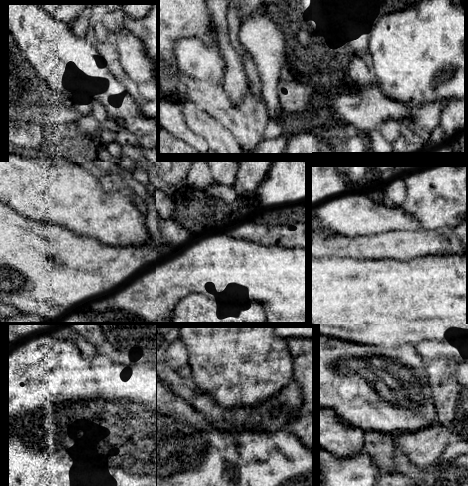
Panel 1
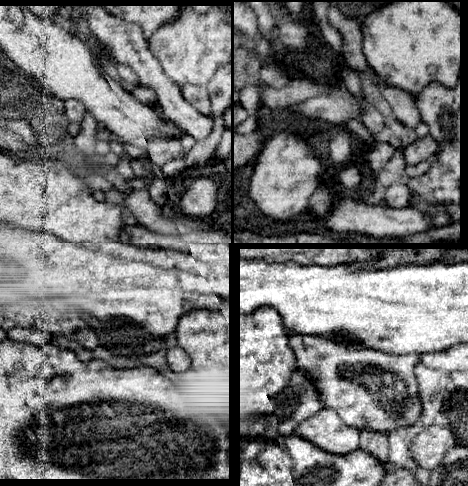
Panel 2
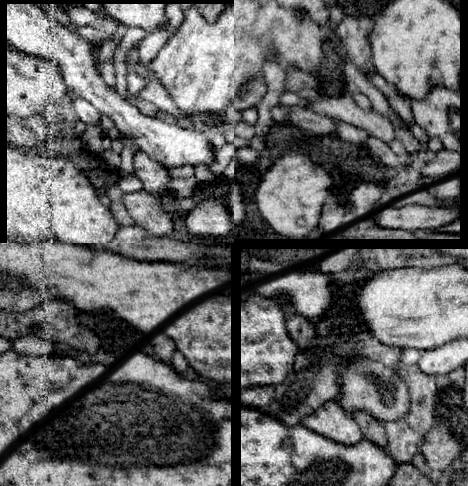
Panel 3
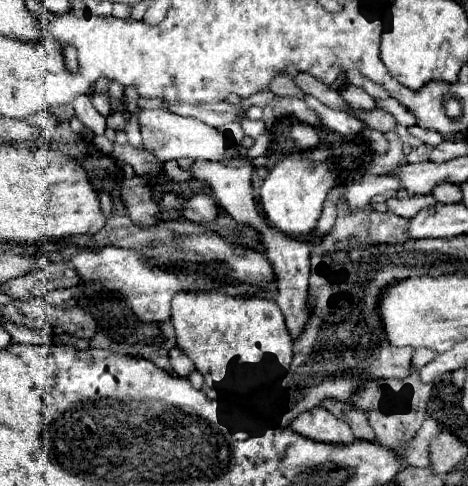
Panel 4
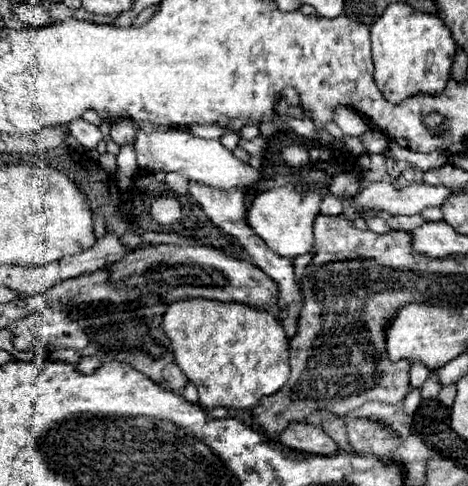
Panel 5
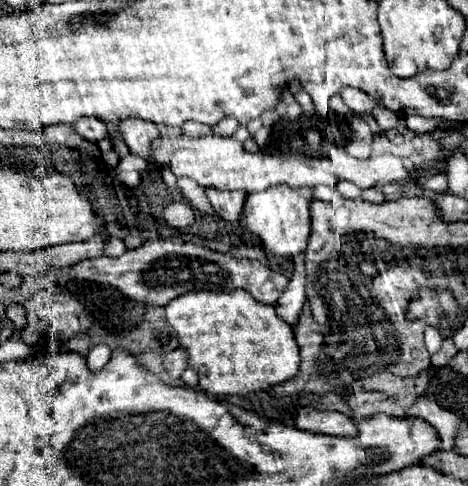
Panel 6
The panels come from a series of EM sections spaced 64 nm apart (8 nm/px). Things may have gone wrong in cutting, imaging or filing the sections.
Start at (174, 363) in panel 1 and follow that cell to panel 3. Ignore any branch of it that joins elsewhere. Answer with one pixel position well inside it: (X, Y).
(165, 347)

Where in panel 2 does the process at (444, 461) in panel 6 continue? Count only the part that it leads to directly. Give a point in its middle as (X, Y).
(399, 485)

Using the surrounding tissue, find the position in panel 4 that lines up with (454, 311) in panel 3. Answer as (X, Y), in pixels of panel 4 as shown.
(461, 316)

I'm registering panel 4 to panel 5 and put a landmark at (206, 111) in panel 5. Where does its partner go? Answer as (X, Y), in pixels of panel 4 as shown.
(213, 96)

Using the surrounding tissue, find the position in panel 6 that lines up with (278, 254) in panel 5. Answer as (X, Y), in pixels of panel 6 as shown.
(279, 246)

